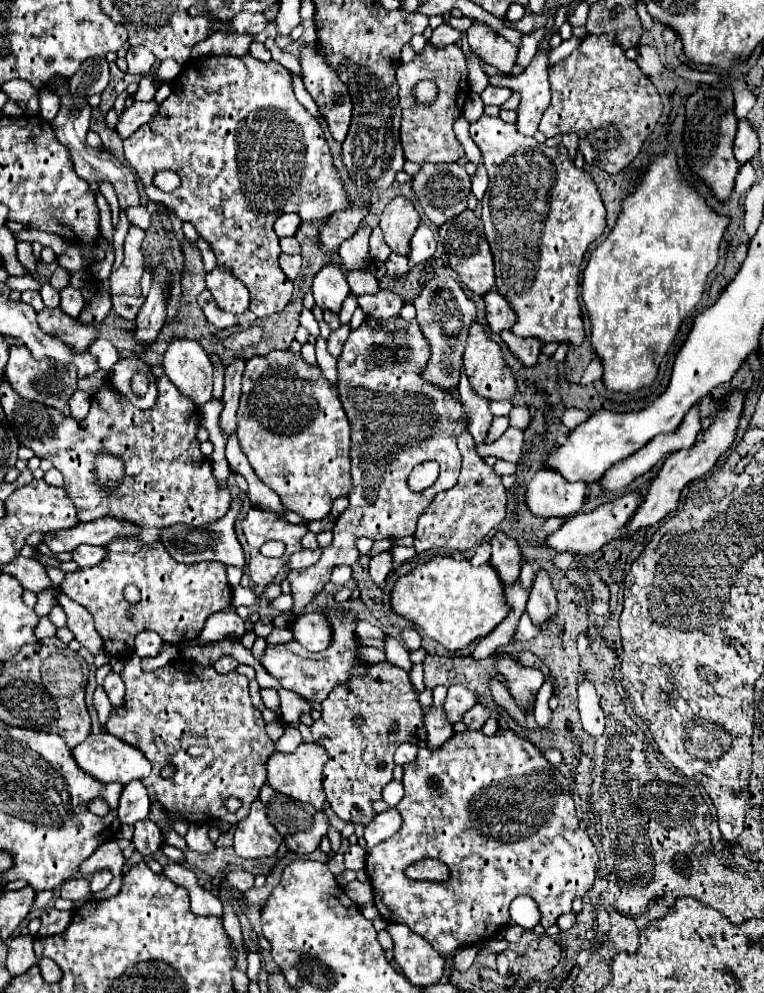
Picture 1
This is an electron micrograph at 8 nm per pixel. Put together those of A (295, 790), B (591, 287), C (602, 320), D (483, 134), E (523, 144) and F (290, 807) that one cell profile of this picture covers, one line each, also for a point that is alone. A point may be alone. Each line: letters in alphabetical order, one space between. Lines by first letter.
A
B C
D E
F

